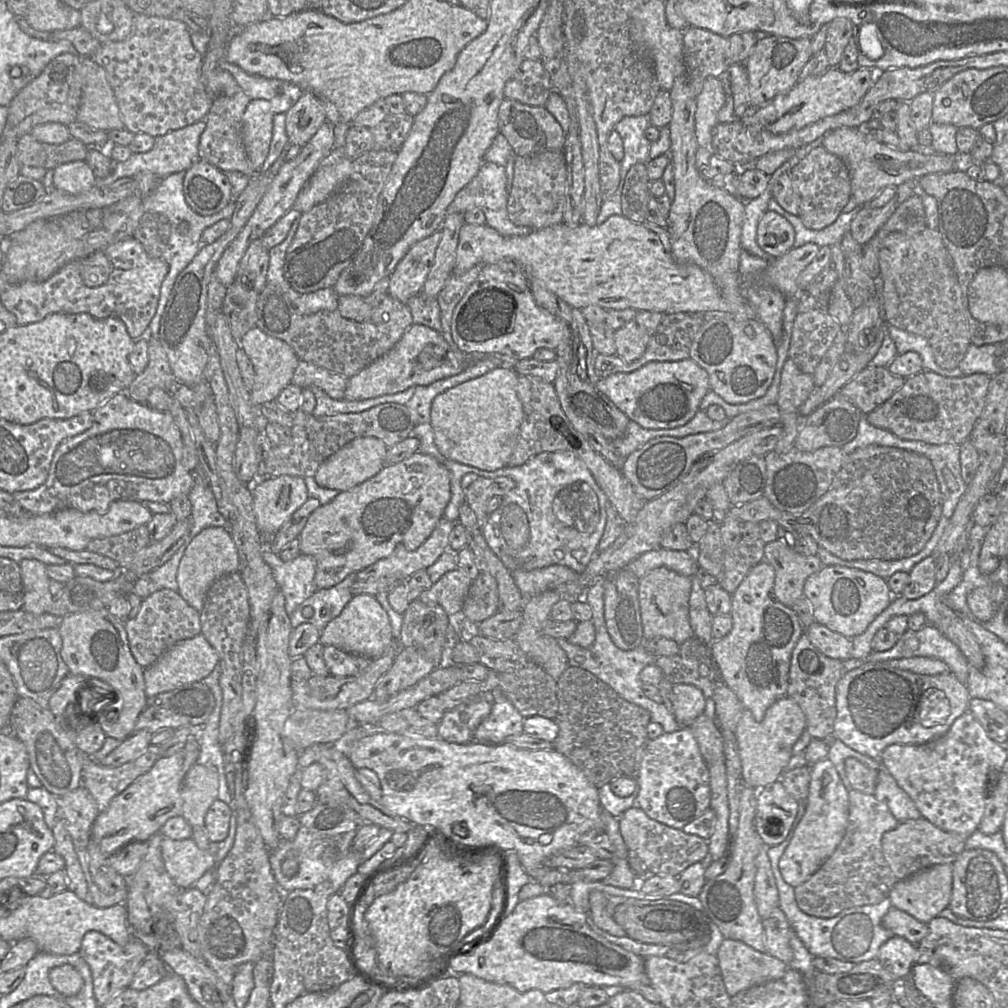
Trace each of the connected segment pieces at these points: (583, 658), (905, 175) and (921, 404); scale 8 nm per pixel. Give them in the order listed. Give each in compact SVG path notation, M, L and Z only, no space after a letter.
M604 578L596 580L585 592L584 601L591 606L592 622L595 627L595 640L589 648L582 648L568 642L567 639L558 639L559 646L565 651L568 658L568 665L579 667L594 674L598 679L609 685L623 699L634 703L650 713L651 721L660 724L666 733L678 731L680 725L673 713L664 702L657 703L645 696L640 679L640 672L644 667L654 664L655 656L646 651L643 645L624 651L619 649L611 640L604 617Z
M840 127L828 132L822 137L821 146L844 162L850 175L851 197L857 205L862 206L868 206L885 187L897 187L927 174L947 173L957 169L957 164L950 155L924 155L914 150L894 150L869 137L861 128Z
M921 371L906 378L903 386L886 402L866 415L867 421L890 431L902 440L918 440L929 444L962 444L968 440L985 406L991 377L983 373L949 378L931 371Z

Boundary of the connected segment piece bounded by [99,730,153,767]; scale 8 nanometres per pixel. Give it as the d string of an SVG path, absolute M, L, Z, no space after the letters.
M147 730L134 731L99 763L106 767L118 767L137 759L151 745L152 735Z

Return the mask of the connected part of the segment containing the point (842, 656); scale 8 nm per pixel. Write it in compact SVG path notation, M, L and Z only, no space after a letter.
M816 621L807 627L805 632L811 643L825 656L842 661L852 657L853 642L846 636Z

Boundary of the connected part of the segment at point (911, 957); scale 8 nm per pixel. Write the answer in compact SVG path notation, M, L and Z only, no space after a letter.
M893 936L878 952L877 960L898 982L907 978L918 960L917 945Z

